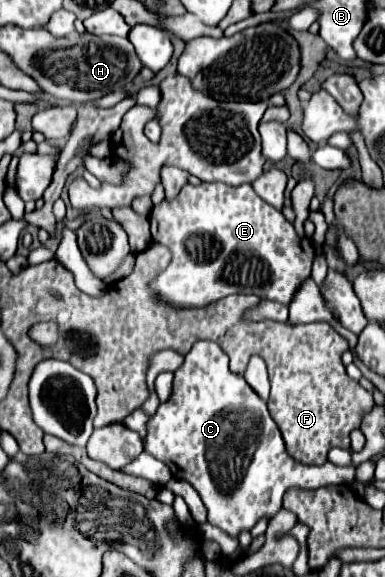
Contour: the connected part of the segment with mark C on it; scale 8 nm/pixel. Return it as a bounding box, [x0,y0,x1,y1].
[145,341,355,539]

